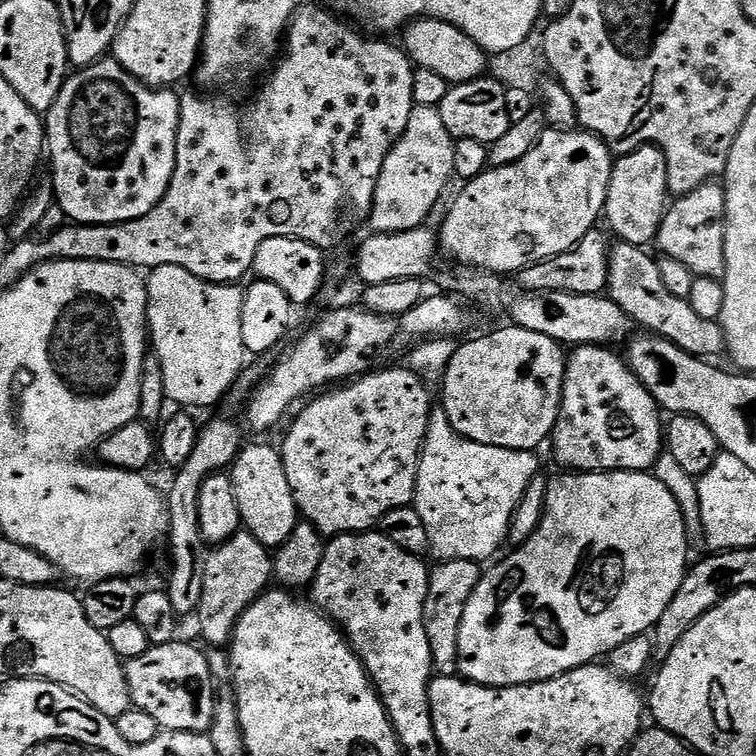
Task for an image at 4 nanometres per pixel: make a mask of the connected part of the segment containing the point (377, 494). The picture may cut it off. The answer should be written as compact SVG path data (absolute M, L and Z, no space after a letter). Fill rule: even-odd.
M404 367L405 369L383 368L373 370L359 378L353 379L351 382L345 383L343 386L337 387L335 390L325 391L323 394L309 399L295 413L295 416L297 415L296 421L289 426L288 433L284 436L284 444L282 443L280 448L280 457L284 459L286 478L290 482L290 490L294 494L294 502L296 503L299 515L307 523L313 524L325 537L331 538L334 536L371 532L379 525L383 516L390 514L390 510L407 508L415 501L420 451L424 448L424 439L428 429L428 417L432 415L434 404L433 401L428 401L428 392L424 389L423 384L425 381L415 371L409 370L407 367Z

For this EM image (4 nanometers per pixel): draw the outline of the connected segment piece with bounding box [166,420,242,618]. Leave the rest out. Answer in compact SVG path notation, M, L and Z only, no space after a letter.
M212 420L200 428L200 437L196 439L194 452L175 473L176 481L172 489L167 489L168 502L168 534L166 544L172 547L172 573L168 576L166 591L170 602L174 602L177 617L191 617L202 598L202 582L204 581L204 561L206 545L202 538L202 530L198 522L198 498L200 487L207 476L223 473L235 460L242 447L240 428L232 420Z

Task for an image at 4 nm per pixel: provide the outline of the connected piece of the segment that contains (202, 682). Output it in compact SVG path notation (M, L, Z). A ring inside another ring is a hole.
M153 644L138 658L124 665L128 693L140 708L165 732L207 733L214 722L216 680L208 665L208 657L192 644Z

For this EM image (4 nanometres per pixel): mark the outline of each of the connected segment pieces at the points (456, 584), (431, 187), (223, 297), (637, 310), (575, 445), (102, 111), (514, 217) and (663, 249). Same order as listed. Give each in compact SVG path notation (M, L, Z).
M445 560L437 563L428 573L428 593L424 603L426 639L430 641L432 667L436 676L455 676L459 673L458 630L462 630L462 614L466 602L474 594L482 575L482 568L475 560Z
M413 107L410 122L406 122L406 130L402 134L402 138L390 150L386 162L382 162L382 172L378 174L376 193L370 213L373 233L390 234L391 232L405 232L425 227L432 207L439 202L440 195L448 188L448 183L453 183L455 145L456 141L452 139L452 135L442 122L439 108Z
M167 264L166 266L158 266L157 268L151 269L151 271L147 273L146 283L148 285L148 335L150 337L150 348L154 355L156 355L156 357L158 358L158 362L161 363L162 379L165 382L165 394L167 396L167 399L171 401L172 404L173 402L176 404L180 404L176 406L183 406L185 409L188 410L196 410L192 408L208 408L211 406L211 404L218 403L219 400L222 399L223 396L231 390L232 384L234 388L234 385L240 379L241 372L243 372L246 367L246 361L244 361L244 359L246 359L246 353L244 350L244 343L242 342L242 302L244 301L244 288L237 286L236 284L211 284L210 282L206 282L202 278L198 278L194 274L190 274L190 270L182 270L182 266L170 266L169 264Z
M616 242L611 245L608 254L608 286L607 295L618 306L622 306L622 310L628 315L629 321L633 325L641 324L645 333L658 336L662 340L669 340L674 346L678 346L682 350L686 350L691 356L701 358L716 358L716 356L725 351L724 347L724 331L720 329L719 323L706 318L698 318L698 314L694 314L694 306L690 306L687 300L682 298L674 298L674 294L670 294L670 290L666 290L666 285L662 282L662 274L658 274L658 260L655 255L653 257L648 250L645 250L638 244L625 244Z
M582 344L573 347L567 353L566 363L564 365L564 385L562 386L562 402L560 403L560 413L556 419L556 428L552 431L550 437L550 445L552 444L552 452L556 455L556 460L561 464L561 469L577 472L647 472L652 470L656 465L656 460L659 459L662 449L666 444L666 424L662 417L662 409L656 403L646 390L646 386L642 386L642 382L637 376L632 373L628 367L623 355L615 356L613 349L608 346L597 346L595 344Z
M115 58L96 60L84 68L76 68L65 80L58 98L54 98L54 106L46 114L46 156L52 159L52 188L56 191L55 203L69 221L78 224L121 224L142 218L158 206L158 202L166 194L170 186L170 178L176 165L176 135L180 121L180 96L172 90L149 88L138 78L131 76Z
M549 127L538 138L538 142L534 146L534 150L530 150L530 154L526 154L526 158L518 158L518 162L510 162L510 166L502 166L501 168L489 167L488 171L484 172L478 178L467 181L463 185L464 188L456 196L456 201L448 208L448 213L444 216L444 225L438 228L438 248L441 253L444 252L450 259L456 260L457 265L466 268L475 268L481 272L494 272L497 274L519 274L524 269L534 266L543 260L554 258L558 254L568 252L582 238L586 238L586 234L593 231L597 227L596 223L601 223L604 215L604 207L606 206L606 190L610 186L610 174L614 157L608 147L599 140L598 137L590 132L583 130L564 131Z
M716 182L703 184L688 196L673 199L664 213L664 220L654 241L655 247L660 247L659 255L682 262L682 266L689 268L697 277L723 277L726 266L725 206L723 187Z

